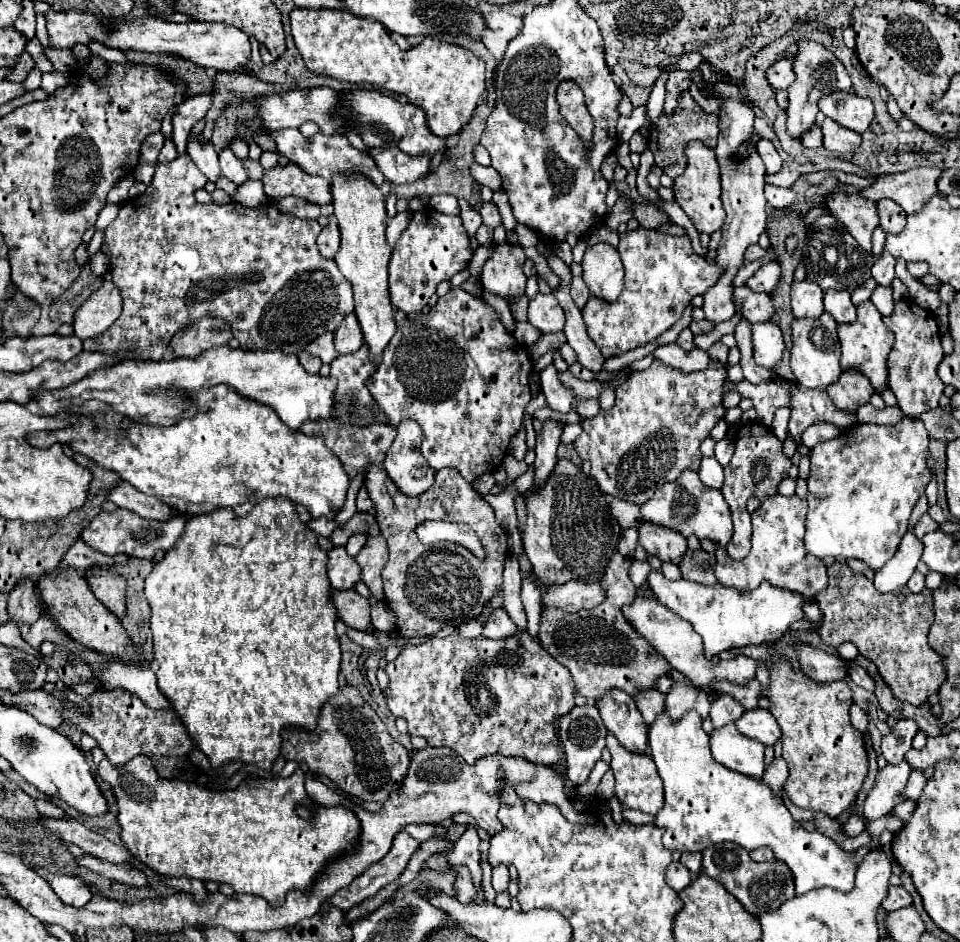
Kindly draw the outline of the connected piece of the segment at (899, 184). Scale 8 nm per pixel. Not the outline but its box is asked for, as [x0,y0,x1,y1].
[836,167,940,213]

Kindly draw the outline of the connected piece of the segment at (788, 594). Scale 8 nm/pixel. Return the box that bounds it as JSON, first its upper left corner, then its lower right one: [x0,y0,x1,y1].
[648,571,804,659]

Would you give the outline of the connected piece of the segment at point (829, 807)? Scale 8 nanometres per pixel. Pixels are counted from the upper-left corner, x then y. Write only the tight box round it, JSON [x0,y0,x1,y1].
[762,657,868,817]

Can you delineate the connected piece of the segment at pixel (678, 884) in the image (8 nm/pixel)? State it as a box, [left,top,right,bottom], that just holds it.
[666,863,692,891]

